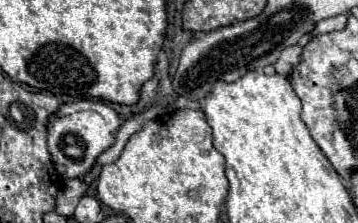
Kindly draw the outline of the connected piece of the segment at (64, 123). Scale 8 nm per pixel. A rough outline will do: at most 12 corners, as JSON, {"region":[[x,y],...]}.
{"region":[[104,101],[62,105],[48,151],[62,179],[86,175],[114,145],[118,113]]}

